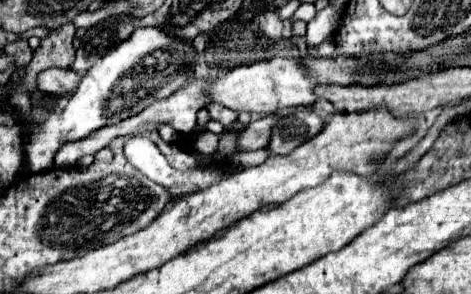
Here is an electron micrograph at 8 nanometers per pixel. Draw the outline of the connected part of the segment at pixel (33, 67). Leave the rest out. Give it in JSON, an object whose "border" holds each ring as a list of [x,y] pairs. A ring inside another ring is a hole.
{"border":[[[67,22],[57,30],[51,30],[45,38],[41,38],[39,48],[33,52],[33,60],[29,62],[23,80],[19,82],[21,90],[27,94],[33,94],[37,90],[37,74],[47,68],[71,68],[75,60],[75,48],[73,48],[73,36],[75,36],[75,24]]]}

